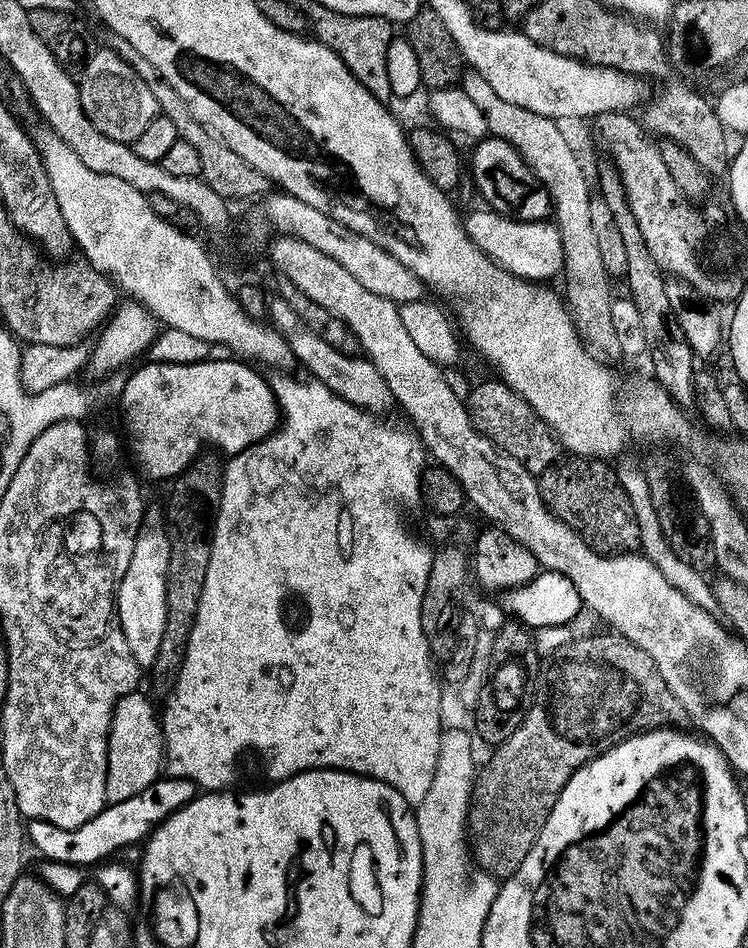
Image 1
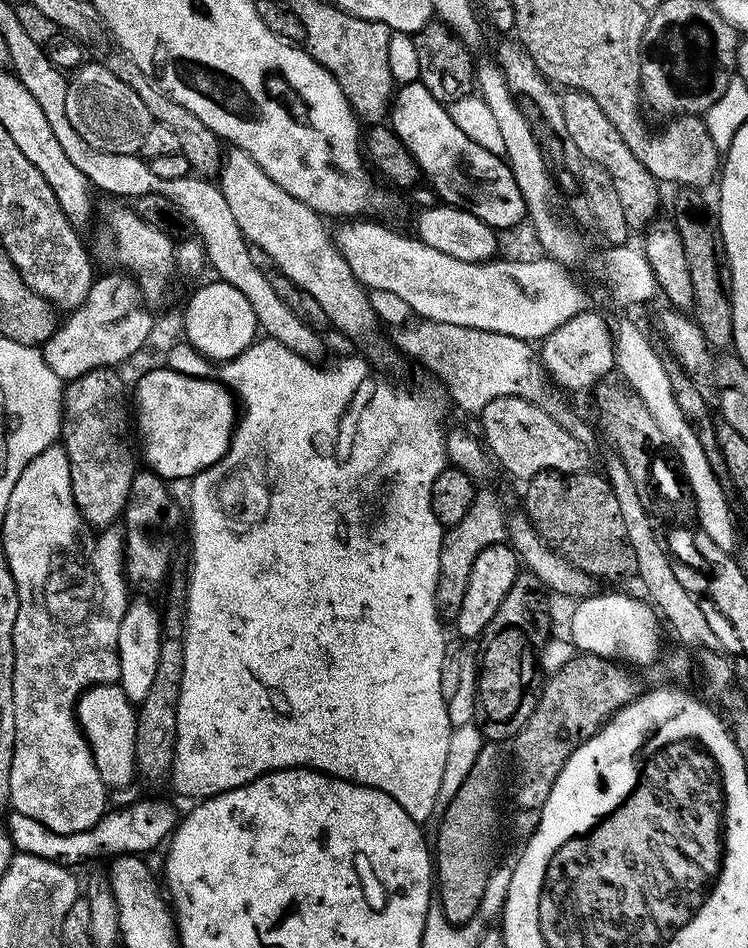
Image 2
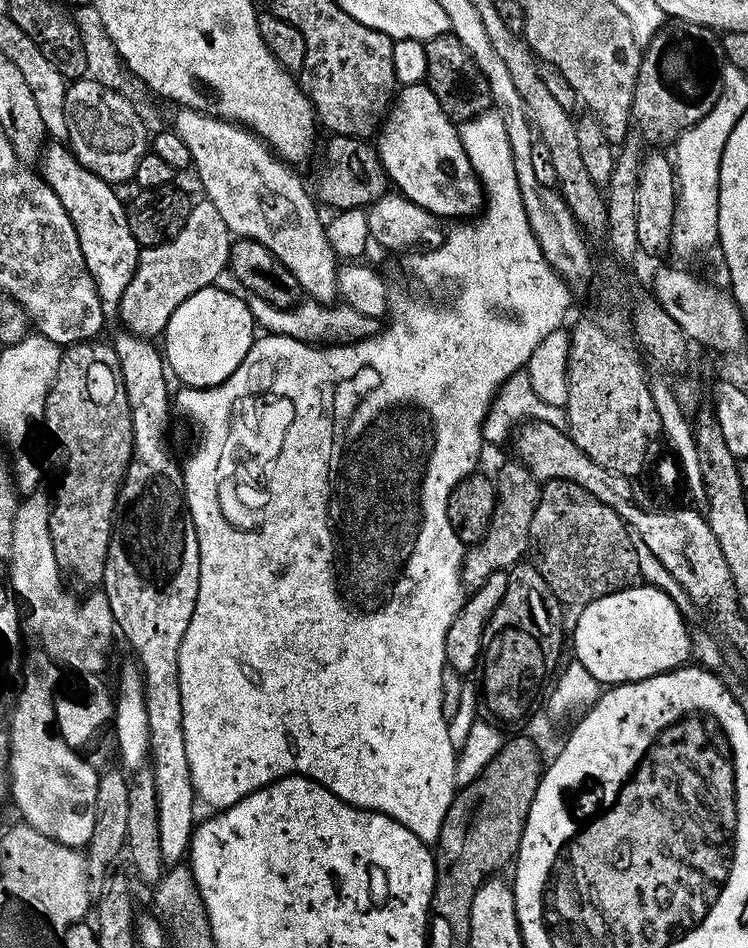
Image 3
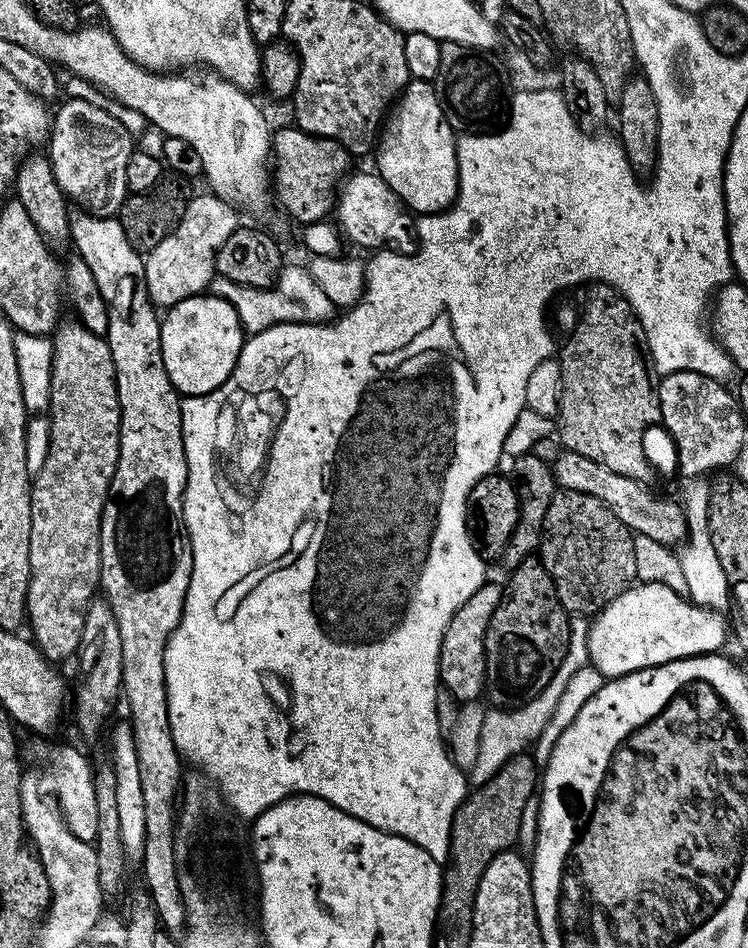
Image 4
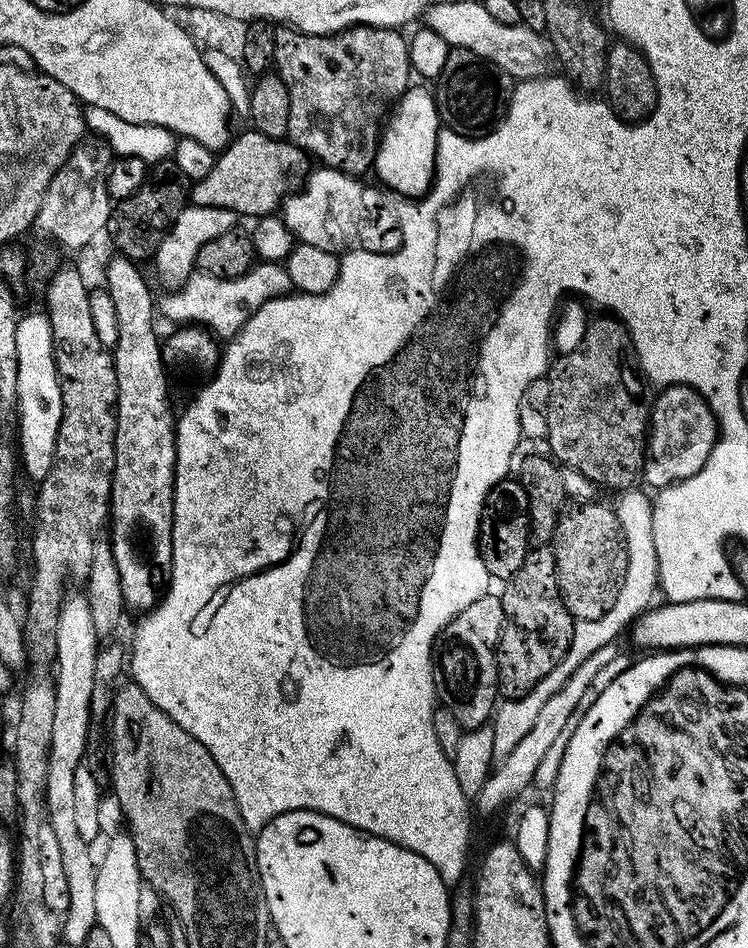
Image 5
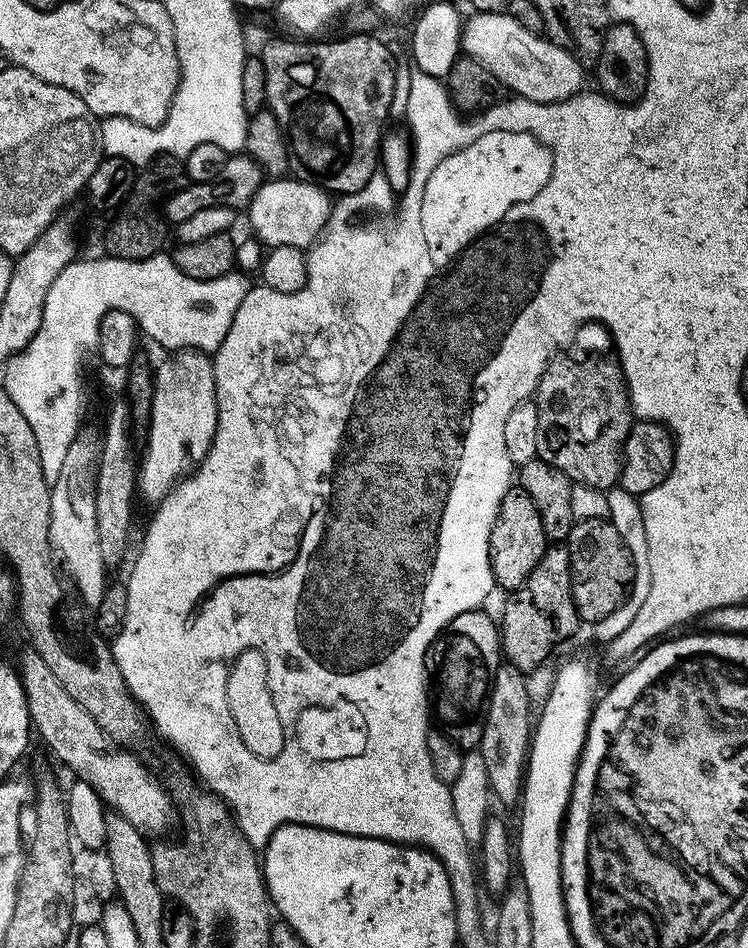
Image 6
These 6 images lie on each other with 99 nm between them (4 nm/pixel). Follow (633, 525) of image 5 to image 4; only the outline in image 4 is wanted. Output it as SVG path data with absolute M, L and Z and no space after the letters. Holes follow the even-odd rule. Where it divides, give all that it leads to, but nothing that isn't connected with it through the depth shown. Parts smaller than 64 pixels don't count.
M572 616L568 625L568 649L558 666L554 670L554 678L546 682L542 694L538 694L530 702L526 702L521 708L497 708L489 707L483 713L482 738L478 749L478 759L474 761L474 766L470 771L470 780L473 785L479 786L490 782L502 766L515 756L525 755L529 751L528 747L543 734L548 728L548 723L552 720L552 715L556 712L556 707L560 704L560 699L568 692L568 683L583 670L589 663L588 658L588 630L589 621L582 616Z

